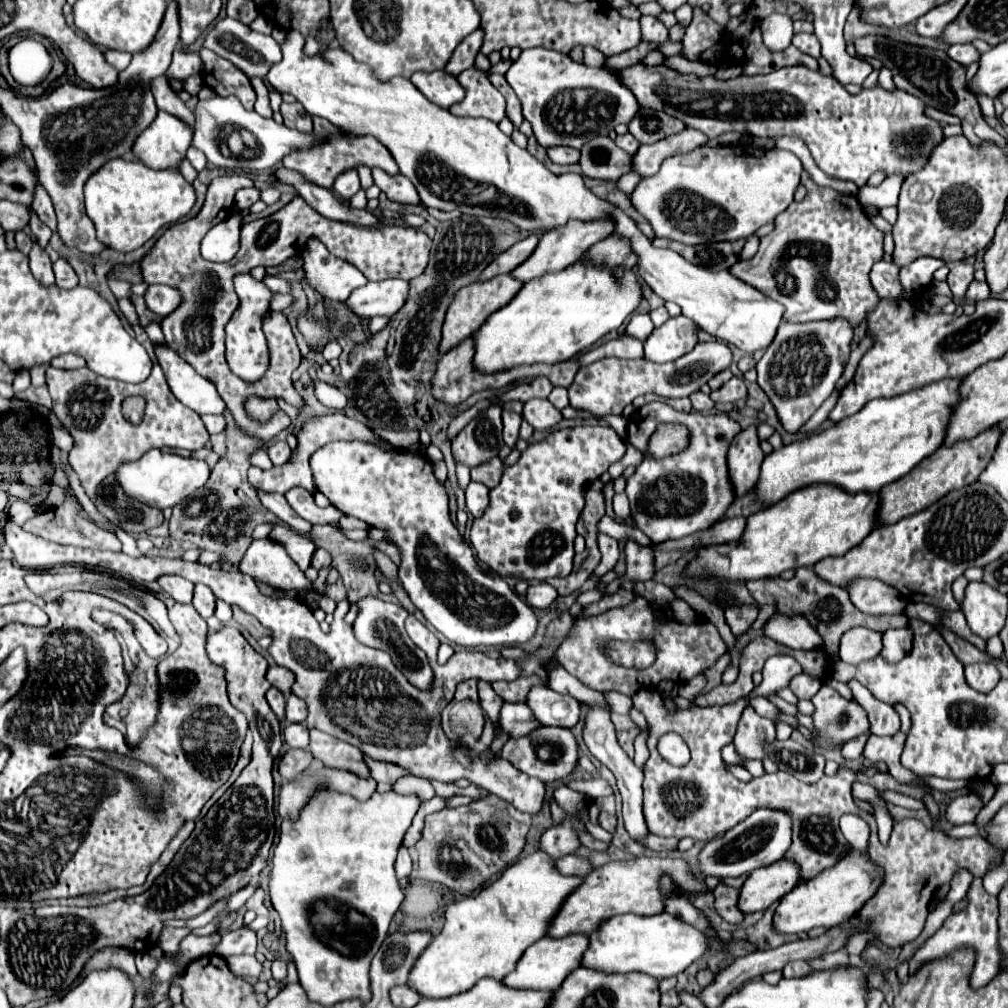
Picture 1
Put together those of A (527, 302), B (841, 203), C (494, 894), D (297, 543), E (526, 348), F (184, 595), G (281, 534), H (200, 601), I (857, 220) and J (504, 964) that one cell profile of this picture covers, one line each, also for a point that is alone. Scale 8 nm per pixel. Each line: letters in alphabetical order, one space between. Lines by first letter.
A E
B I
C J
D G
F
H

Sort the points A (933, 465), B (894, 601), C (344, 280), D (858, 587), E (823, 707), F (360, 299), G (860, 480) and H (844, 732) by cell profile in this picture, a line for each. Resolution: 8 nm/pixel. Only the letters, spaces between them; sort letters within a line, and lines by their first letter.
A
B D
C
E H
F
G

